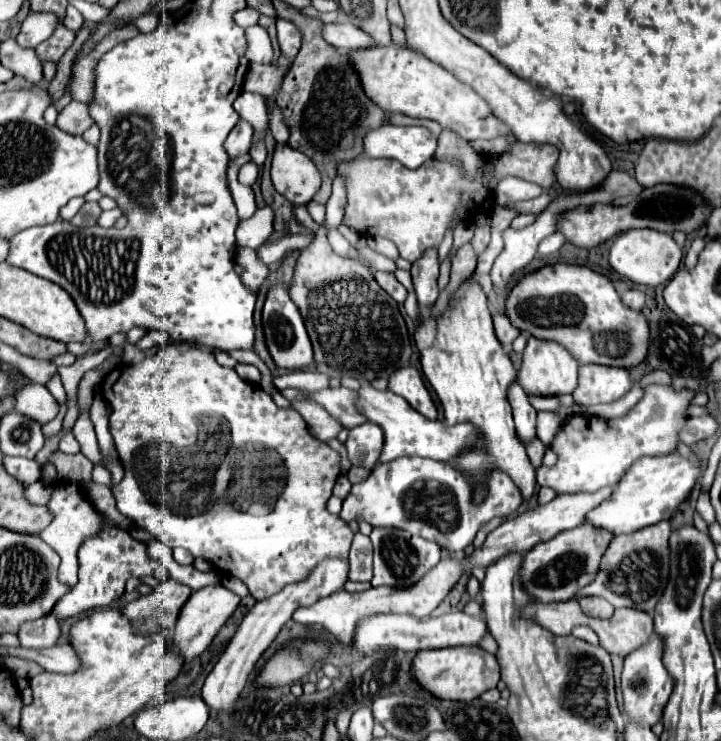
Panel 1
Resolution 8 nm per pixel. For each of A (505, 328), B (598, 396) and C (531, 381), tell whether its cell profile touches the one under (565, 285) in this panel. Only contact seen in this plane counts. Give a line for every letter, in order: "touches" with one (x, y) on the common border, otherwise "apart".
A: touches (511, 323)
B: touches (603, 364)
C: touches (559, 344)

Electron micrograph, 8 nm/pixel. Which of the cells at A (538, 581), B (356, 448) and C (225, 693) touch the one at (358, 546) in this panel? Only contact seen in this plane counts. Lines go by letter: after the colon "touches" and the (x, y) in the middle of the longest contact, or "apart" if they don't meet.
A: apart
B: apart
C: touches (348, 569)

